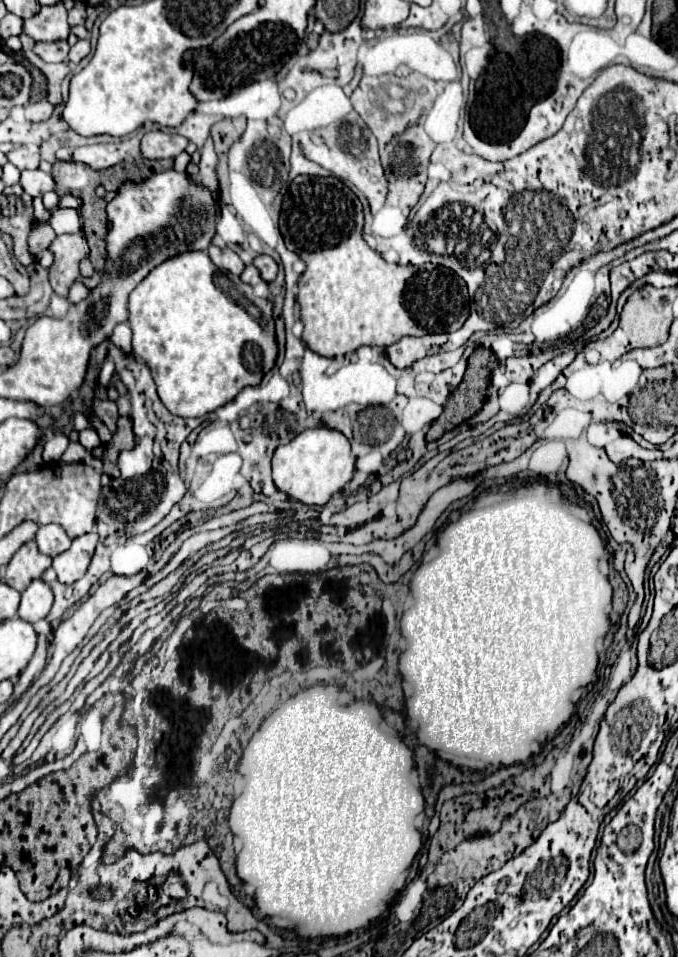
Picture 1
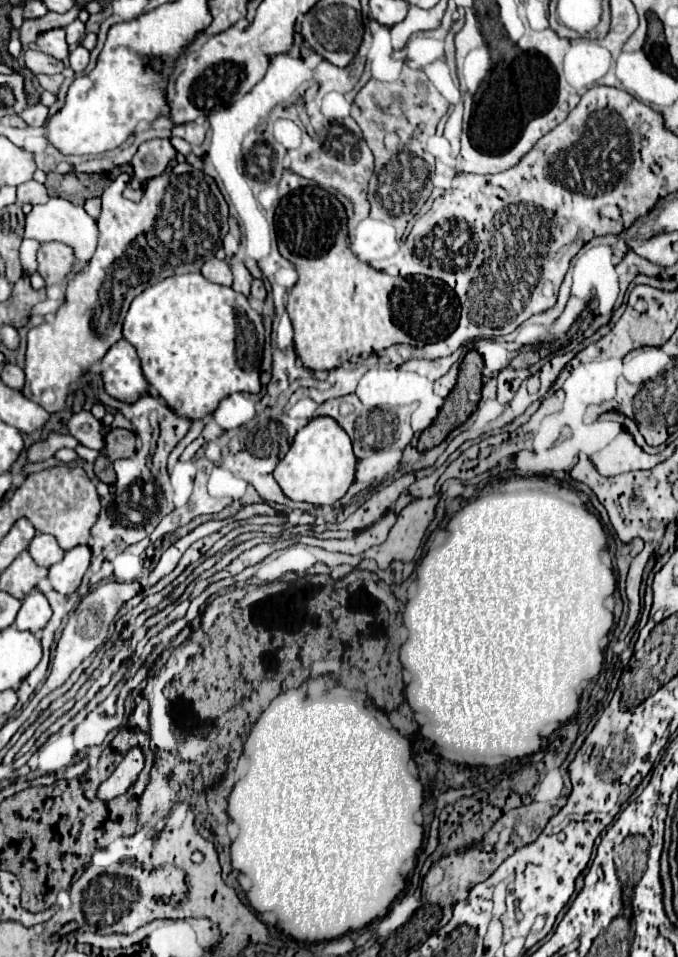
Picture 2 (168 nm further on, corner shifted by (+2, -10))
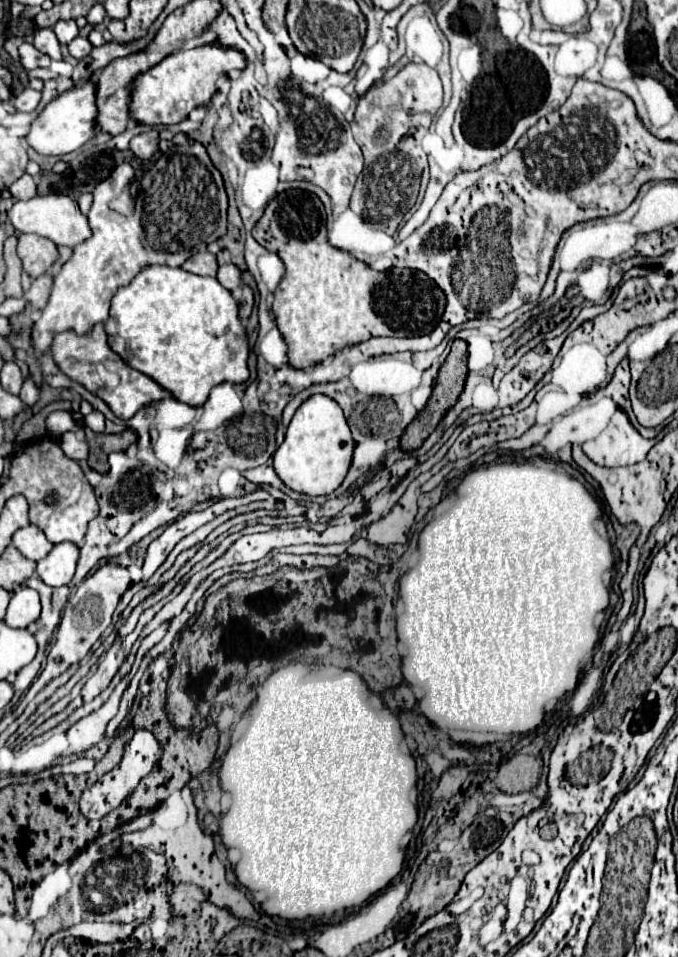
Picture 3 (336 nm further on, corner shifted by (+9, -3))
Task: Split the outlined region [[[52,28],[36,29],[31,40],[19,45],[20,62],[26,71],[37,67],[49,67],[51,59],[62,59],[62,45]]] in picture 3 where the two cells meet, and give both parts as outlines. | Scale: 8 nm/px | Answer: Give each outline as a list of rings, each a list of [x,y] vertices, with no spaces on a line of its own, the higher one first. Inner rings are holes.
[[[42,28],[34,31],[31,42],[41,53],[48,55],[52,60],[60,61],[63,47],[57,40],[52,28]]]
[[[31,40],[21,43],[18,49],[21,65],[23,65],[26,71],[29,71],[29,69],[37,69],[37,67],[49,67],[51,65],[51,58],[37,50],[32,45]]]

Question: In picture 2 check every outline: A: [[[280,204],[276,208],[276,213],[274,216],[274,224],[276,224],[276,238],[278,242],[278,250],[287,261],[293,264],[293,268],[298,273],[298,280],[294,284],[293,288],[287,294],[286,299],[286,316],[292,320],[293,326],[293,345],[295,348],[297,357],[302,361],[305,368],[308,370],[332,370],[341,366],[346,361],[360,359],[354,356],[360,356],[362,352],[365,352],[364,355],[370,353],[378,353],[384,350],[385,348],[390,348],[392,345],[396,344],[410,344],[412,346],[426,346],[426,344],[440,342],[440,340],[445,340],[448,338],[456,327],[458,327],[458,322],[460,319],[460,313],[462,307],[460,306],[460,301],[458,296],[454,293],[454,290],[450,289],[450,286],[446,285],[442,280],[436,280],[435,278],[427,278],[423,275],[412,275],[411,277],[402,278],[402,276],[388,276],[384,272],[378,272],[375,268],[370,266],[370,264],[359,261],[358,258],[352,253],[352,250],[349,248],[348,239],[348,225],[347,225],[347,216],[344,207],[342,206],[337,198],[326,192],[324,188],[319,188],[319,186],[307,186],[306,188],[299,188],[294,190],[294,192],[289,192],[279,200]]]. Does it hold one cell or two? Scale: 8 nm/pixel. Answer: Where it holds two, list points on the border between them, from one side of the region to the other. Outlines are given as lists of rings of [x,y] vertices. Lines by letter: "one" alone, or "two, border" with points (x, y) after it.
A: one

